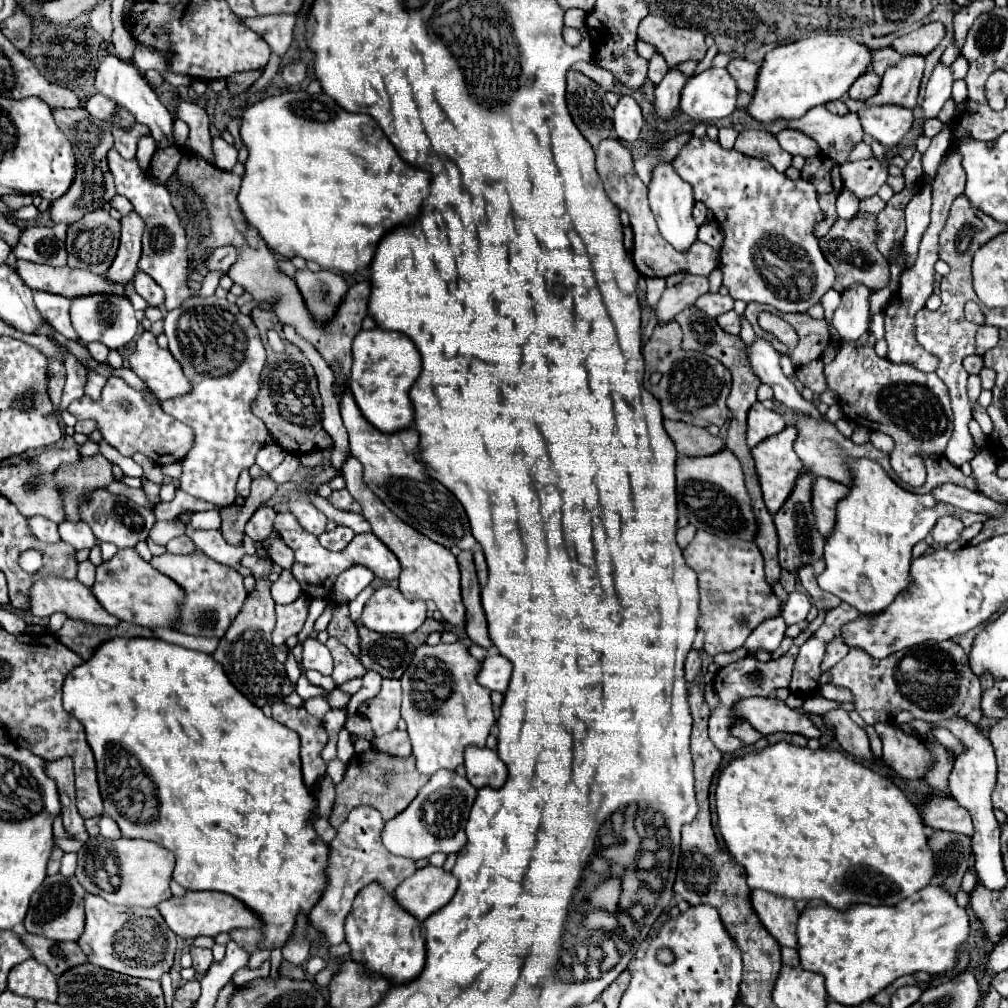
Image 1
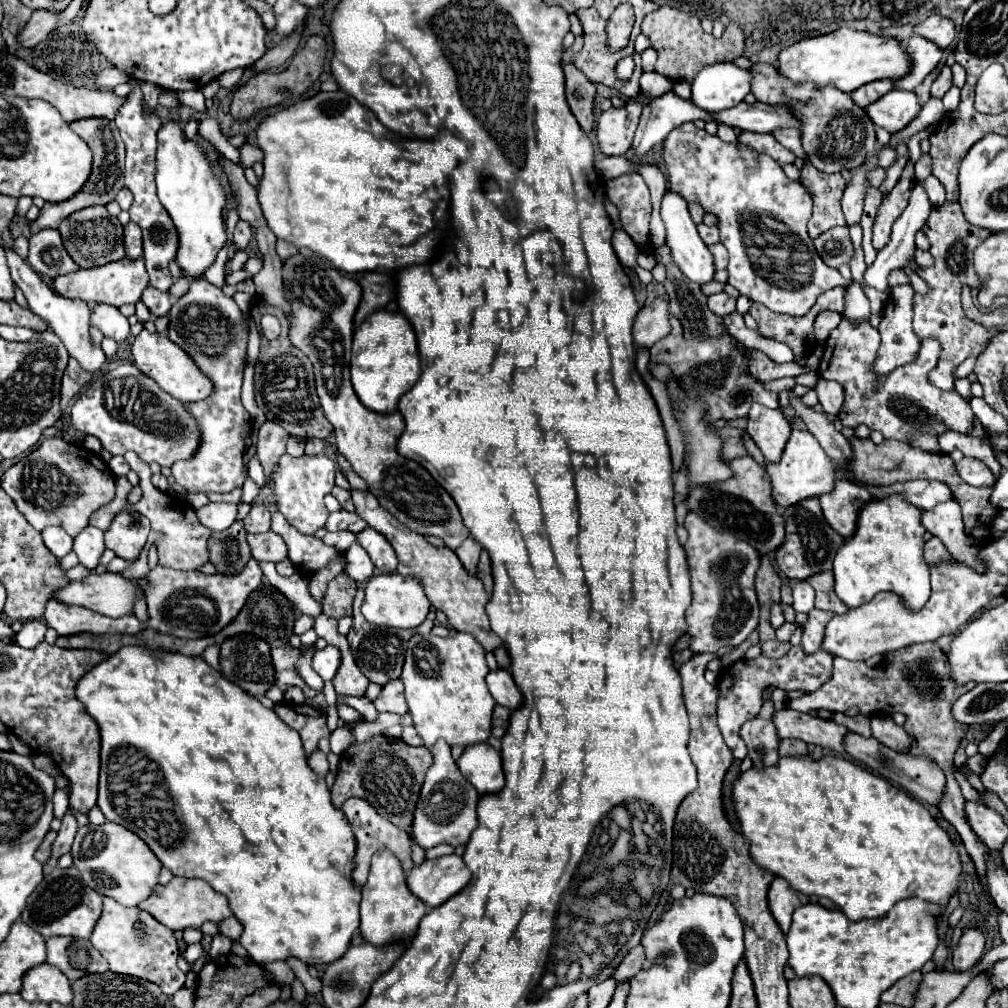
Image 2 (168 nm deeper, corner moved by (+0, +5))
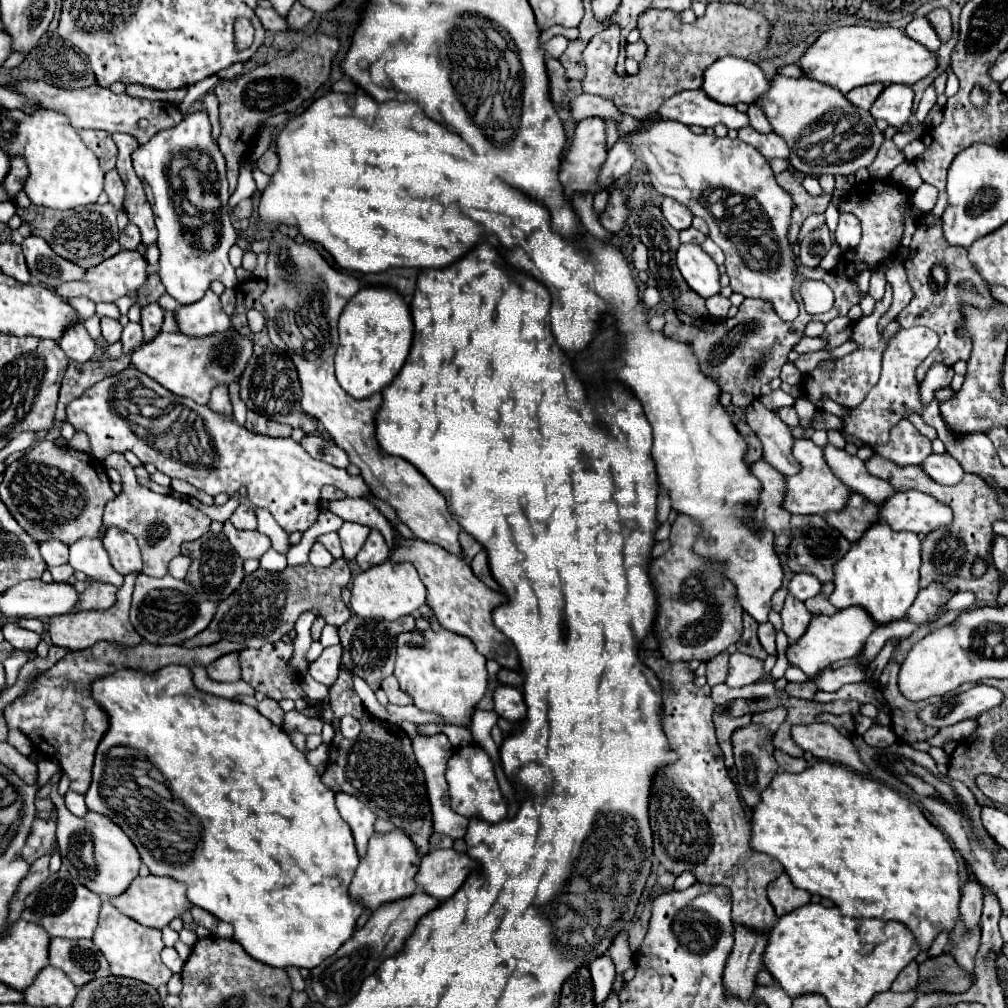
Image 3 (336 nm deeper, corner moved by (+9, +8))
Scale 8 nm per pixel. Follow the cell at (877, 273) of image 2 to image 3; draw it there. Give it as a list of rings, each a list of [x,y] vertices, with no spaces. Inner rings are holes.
[[[923,183],[912,196],[912,210],[930,212],[937,202],[939,191],[932,185]]]

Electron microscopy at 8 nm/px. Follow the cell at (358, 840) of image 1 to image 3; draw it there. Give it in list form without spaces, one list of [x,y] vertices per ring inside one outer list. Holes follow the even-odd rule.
[[[336,794],[336,808],[338,808],[340,816],[352,828],[358,856],[364,858],[368,840],[374,834],[376,814],[372,814],[372,810],[368,810],[358,798],[352,798],[350,794]]]

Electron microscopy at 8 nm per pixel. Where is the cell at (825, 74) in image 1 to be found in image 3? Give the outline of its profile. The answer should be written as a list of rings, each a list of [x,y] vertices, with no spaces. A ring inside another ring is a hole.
[[[840,26],[818,36],[818,40],[806,48],[798,66],[802,72],[818,82],[838,88],[842,94],[856,86],[882,82],[882,84],[908,84],[912,86],[938,64],[936,54],[924,50],[918,42],[912,42],[898,28],[870,28],[870,26]]]

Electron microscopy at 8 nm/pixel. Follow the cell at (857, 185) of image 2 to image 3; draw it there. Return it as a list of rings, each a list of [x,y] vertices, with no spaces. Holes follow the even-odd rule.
[[[840,214],[840,220],[838,220],[838,228],[836,228],[836,242],[840,248],[848,250],[848,248],[856,248],[858,242],[860,242],[860,236],[862,236],[862,230],[860,230],[860,222],[854,214]]]

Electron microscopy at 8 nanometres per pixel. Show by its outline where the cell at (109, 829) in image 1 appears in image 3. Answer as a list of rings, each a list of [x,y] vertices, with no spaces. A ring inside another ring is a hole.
[[[68,790],[64,800],[66,800],[66,808],[68,808],[72,814],[76,814],[76,816],[86,816],[86,814],[88,814],[88,808],[86,808],[86,804],[84,804],[84,796]]]

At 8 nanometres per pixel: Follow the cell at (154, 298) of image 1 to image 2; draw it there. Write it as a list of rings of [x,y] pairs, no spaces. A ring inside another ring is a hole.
[[[147,287],[147,289],[145,289],[141,301],[145,303],[145,307],[147,307],[147,309],[151,311],[151,315],[155,315],[155,317],[167,315],[169,309],[171,309],[171,305],[173,305],[171,299],[169,299],[169,293],[161,293],[161,291],[153,289],[153,287]]]

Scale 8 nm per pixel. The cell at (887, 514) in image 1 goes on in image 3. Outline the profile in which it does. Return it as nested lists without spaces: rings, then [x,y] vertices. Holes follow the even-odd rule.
[[[874,522],[860,540],[856,540],[846,556],[834,564],[834,592],[830,602],[836,610],[848,606],[864,606],[876,624],[888,624],[904,618],[920,590],[922,546],[914,532],[894,532],[884,522]]]

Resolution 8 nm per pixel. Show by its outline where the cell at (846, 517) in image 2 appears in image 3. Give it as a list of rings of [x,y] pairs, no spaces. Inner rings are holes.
[[[852,494],[842,510],[828,512],[824,518],[842,536],[846,536],[850,542],[856,542],[856,538],[860,538],[860,534],[868,528],[868,522],[876,522],[878,508],[860,494]]]

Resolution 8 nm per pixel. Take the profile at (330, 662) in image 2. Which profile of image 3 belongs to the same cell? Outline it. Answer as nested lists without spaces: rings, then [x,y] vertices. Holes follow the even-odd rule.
[[[330,646],[324,648],[324,652],[320,654],[320,658],[316,658],[310,666],[308,672],[314,680],[332,686],[332,682],[336,682],[338,678],[338,668],[340,668],[340,656],[342,656],[342,648],[340,646]]]

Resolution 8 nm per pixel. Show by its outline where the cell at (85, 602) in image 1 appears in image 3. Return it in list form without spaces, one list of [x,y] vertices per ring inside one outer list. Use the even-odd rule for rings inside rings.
[[[132,572],[126,576],[124,586],[118,590],[116,594],[116,604],[108,610],[82,610],[82,612],[70,612],[70,614],[60,614],[60,616],[52,616],[48,620],[48,634],[52,638],[52,644],[56,646],[66,646],[70,650],[84,650],[88,646],[92,646],[98,640],[108,640],[108,642],[118,642],[118,644],[126,644],[126,646],[136,646],[142,642],[140,634],[134,630],[134,626],[128,620],[128,612],[130,612],[130,596],[134,590],[134,580],[136,580],[138,572]]]

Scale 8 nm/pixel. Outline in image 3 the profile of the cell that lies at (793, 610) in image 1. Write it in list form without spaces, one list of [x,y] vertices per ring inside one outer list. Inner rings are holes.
[[[794,574],[794,578],[788,584],[788,594],[798,600],[808,600],[820,592],[820,580],[812,578],[810,574]]]

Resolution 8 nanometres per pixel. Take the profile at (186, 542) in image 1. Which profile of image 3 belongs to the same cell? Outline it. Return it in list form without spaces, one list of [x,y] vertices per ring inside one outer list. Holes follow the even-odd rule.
[[[112,452],[106,456],[106,468],[116,468],[122,474],[122,492],[106,504],[104,508],[104,526],[118,526],[136,536],[142,550],[142,572],[148,576],[162,578],[168,572],[168,564],[174,556],[180,554],[180,546],[186,540],[196,540],[210,529],[210,518],[194,508],[188,501],[175,498],[170,494],[156,494],[138,484],[134,466],[124,458],[122,452]]]

